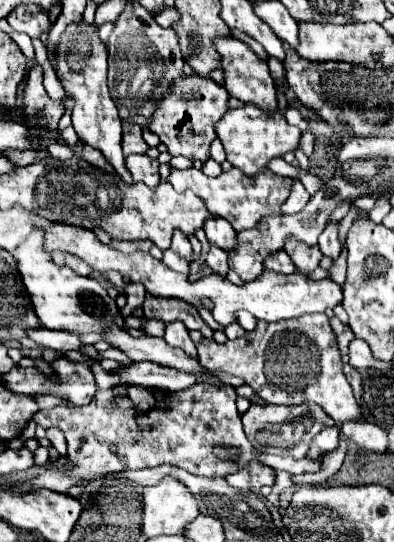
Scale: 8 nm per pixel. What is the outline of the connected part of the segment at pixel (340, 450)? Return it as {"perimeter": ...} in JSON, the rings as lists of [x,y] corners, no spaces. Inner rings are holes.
{"perimeter":[[[340,441],[339,447],[323,457],[322,469],[316,473],[293,475],[294,484],[320,484],[336,475],[344,461],[347,442]]]}

